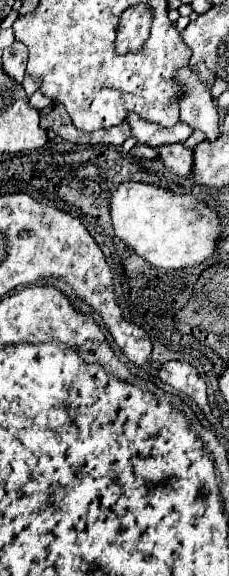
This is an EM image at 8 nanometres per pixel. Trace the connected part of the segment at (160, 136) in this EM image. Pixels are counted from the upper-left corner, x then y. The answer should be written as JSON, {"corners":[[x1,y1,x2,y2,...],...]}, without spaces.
{"corners":[[130,113,126,117,126,121,130,123,132,127,132,135,138,139,138,143,146,143,150,147,160,147,160,145,170,145,170,143,178,143,176,139,188,139,192,135,192,127,190,125,184,125,182,121,178,121,174,127,166,129,166,127,160,127,156,123,150,123,146,119,142,119,140,115,136,113]]}

